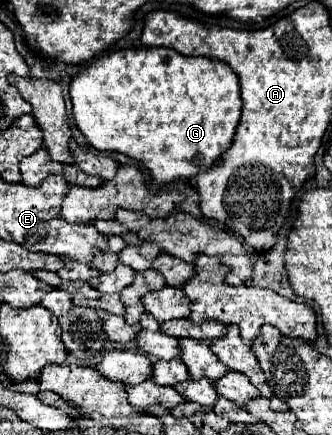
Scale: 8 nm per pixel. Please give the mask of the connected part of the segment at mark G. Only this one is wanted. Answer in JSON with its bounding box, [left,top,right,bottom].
[69,47,241,187]

